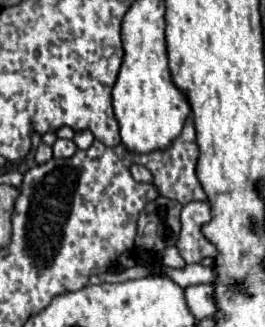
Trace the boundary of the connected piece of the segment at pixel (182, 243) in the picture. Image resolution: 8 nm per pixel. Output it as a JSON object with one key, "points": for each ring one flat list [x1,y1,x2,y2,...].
{"points":[[192,201,184,205,180,215,182,231,176,247,186,263,198,263,204,257,216,257,216,245,212,245,202,233,202,227,208,225,208,221,212,221,208,203]]}

